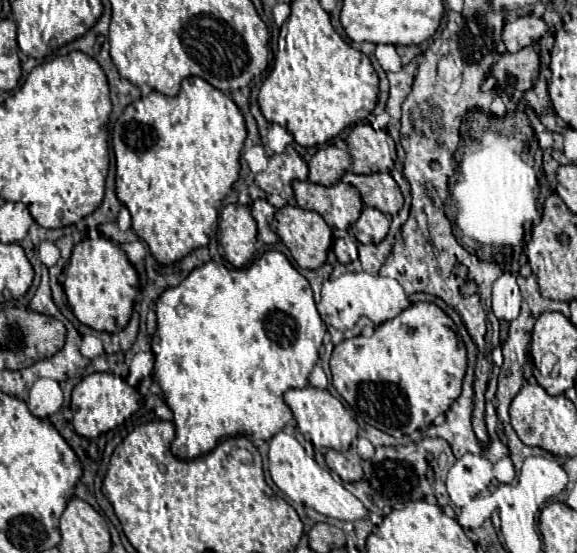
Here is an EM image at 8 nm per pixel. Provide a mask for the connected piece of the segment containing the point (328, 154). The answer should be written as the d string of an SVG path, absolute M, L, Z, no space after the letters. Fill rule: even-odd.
M325 146L309 162L309 180L321 186L333 186L351 168L351 156L337 146Z

